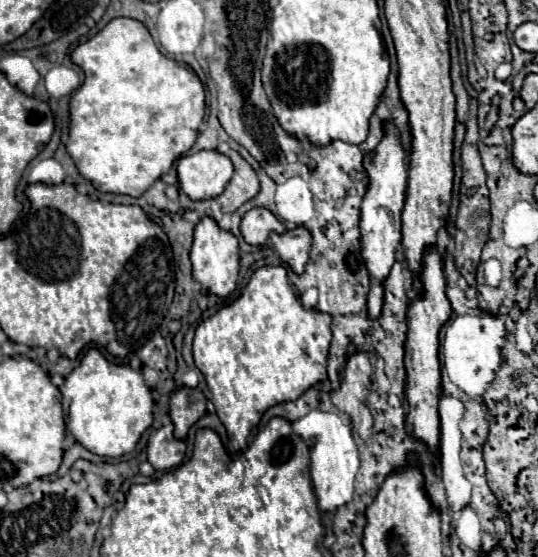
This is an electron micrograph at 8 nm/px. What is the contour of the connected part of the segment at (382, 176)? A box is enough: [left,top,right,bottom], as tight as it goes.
[361,123,407,319]

